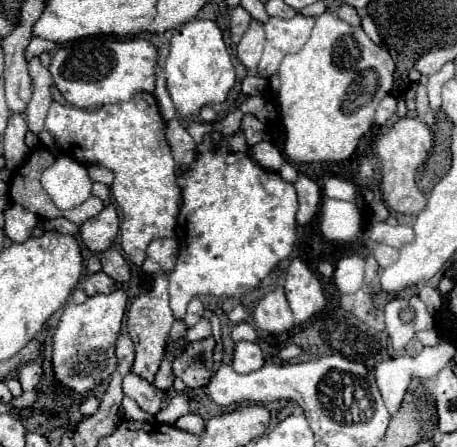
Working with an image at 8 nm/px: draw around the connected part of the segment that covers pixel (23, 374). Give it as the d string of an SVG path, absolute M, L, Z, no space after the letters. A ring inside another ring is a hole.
M28 362L16 370L16 378L22 384L22 390L34 390L36 384L40 382L40 376L42 376L42 368L38 362Z

